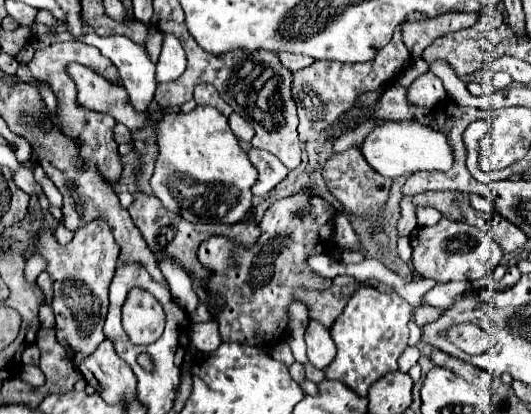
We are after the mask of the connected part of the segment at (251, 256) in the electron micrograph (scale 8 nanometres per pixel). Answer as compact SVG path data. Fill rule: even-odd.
M299 192L291 198L283 198L273 202L263 220L261 220L261 238L253 248L229 248L229 242L225 242L225 238L221 236L213 236L209 240L205 240L199 248L199 260L215 270L215 276L209 280L207 290L209 290L209 304L215 306L217 296L223 300L223 304L219 306L219 310L213 312L215 322L219 324L219 332L223 342L243 342L243 344L257 344L257 336L263 336L265 340L277 340L283 338L287 332L287 304L293 298L293 290L297 286L305 286L307 290L323 290L331 286L329 278L323 278L319 274L315 274L307 264L305 258L309 254L315 252L329 252L331 250L331 234L333 234L333 208L329 206L329 202L325 202L323 198L311 194L311 192ZM303 208L303 216L297 216L297 210Z

